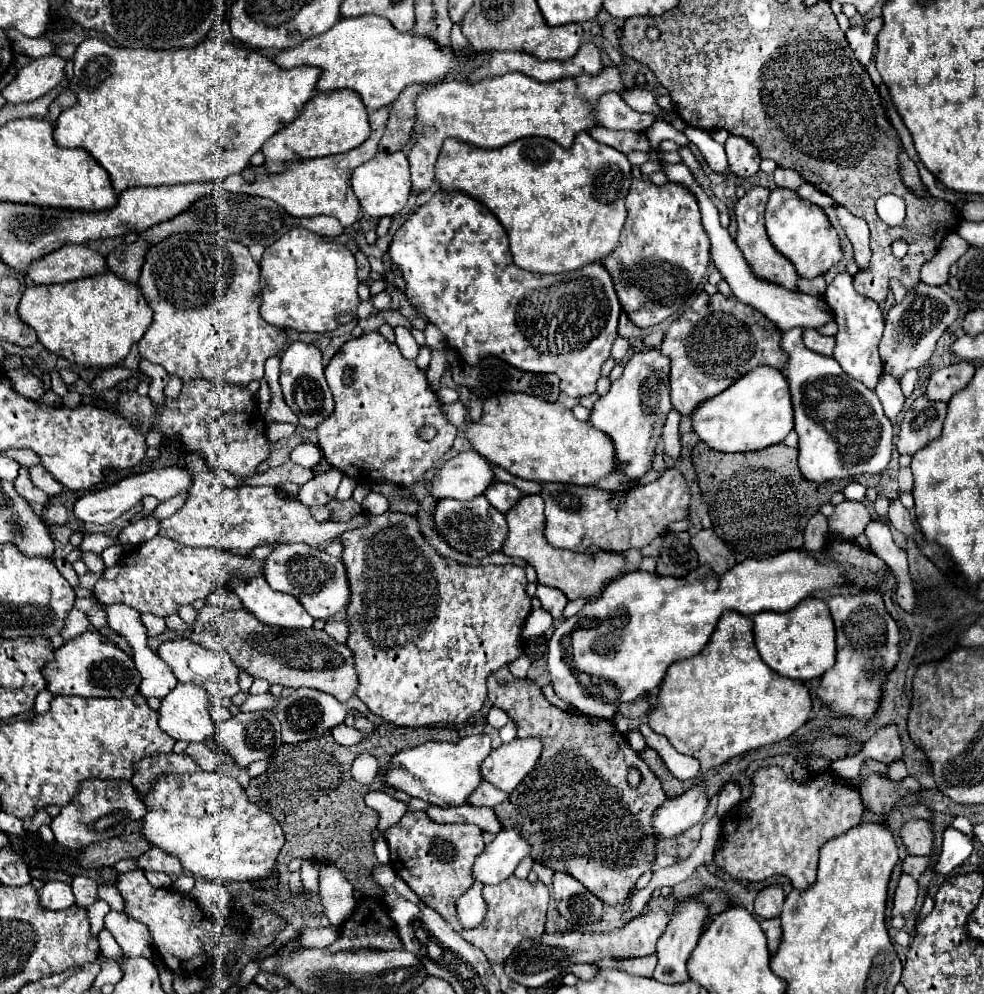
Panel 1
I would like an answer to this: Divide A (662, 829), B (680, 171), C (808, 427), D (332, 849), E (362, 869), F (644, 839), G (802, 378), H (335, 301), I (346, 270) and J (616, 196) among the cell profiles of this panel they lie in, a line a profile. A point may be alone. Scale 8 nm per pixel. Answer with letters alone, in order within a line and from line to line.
A
B
C G
D E
F
H I
J

